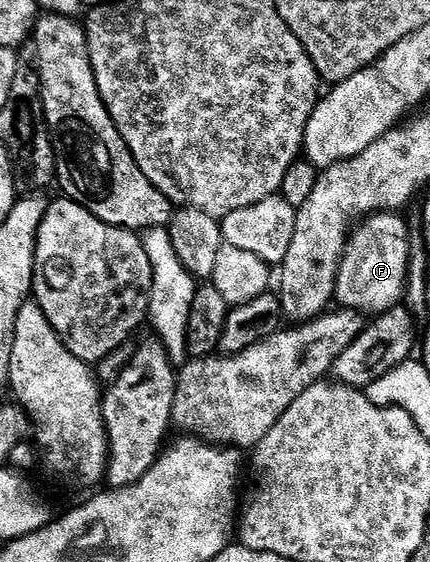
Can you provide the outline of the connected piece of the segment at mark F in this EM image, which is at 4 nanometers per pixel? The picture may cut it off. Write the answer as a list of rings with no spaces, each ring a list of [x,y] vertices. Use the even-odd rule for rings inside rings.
[[[382,211],[366,216],[352,230],[342,256],[334,293],[336,304],[366,315],[380,315],[394,308],[406,294],[412,256],[409,225],[401,215]]]

